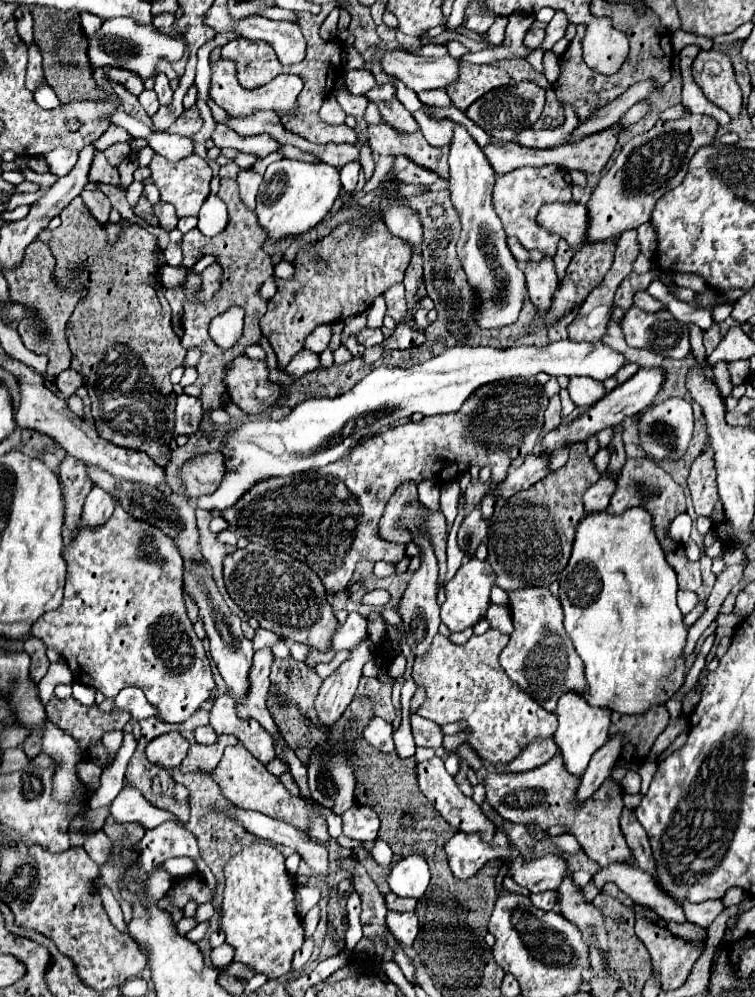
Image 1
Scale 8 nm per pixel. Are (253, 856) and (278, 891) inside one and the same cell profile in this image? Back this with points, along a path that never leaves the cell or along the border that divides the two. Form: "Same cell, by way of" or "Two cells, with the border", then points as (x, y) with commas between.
Same cell, by way of (272, 885)

